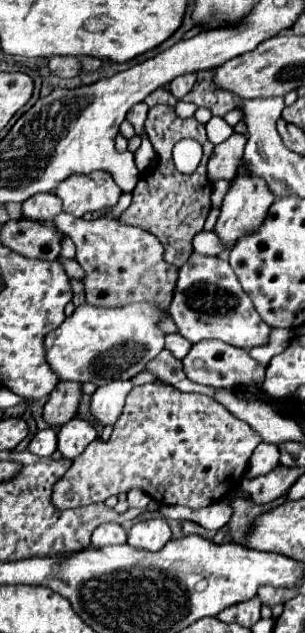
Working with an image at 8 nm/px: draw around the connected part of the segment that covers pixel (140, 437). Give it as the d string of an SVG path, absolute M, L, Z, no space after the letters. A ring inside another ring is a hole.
M159 381L133 387L127 395L123 413L113 427L111 439L107 443L95 439L85 449L85 453L73 459L71 469L53 489L53 505L57 509L71 509L101 503L111 495L127 493L131 489L141 489L161 505L185 505L191 509L201 509L221 501L229 491L239 487L247 471L249 457L259 443L261 437L257 431L253 431L245 421L229 413L221 403L205 395L183 393L173 385L165 385Z

